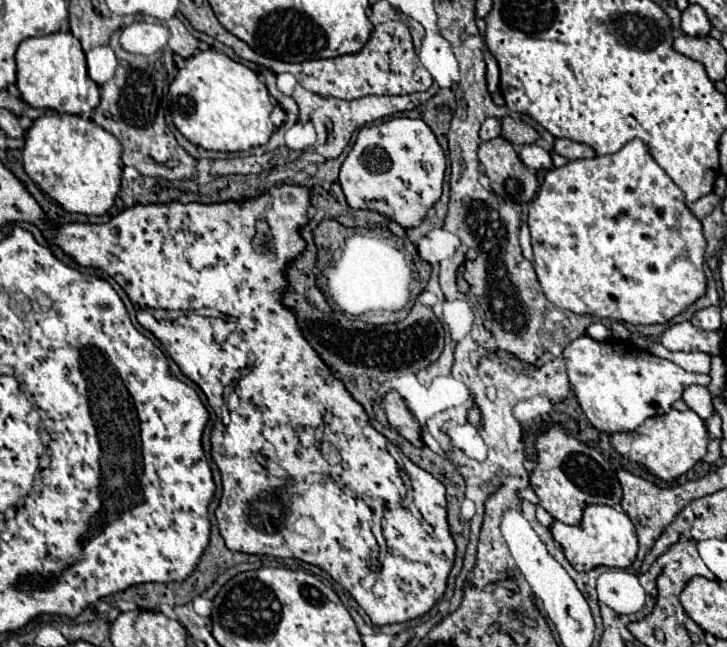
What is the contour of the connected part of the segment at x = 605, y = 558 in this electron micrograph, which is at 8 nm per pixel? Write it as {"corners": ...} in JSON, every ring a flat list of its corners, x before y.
{"corners":[[588,505,584,509,584,517,582,517,580,525,572,527,572,525,564,525,560,521,554,521,550,531,552,531,554,541,558,541,562,545,566,559,572,563,572,567,576,571,590,571,598,565,626,569,636,559,638,539,636,539,636,529,634,529,632,521,628,519,626,513,622,513,614,507,608,507,608,505,602,505,602,507]]}

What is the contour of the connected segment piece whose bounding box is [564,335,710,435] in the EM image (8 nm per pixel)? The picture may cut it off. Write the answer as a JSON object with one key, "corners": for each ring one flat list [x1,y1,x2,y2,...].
{"corners":[[588,335,574,339,564,349,564,361,576,399,588,421,602,433,630,433,636,431,648,417,664,415,672,403,682,397,690,385,706,387,710,375,688,373,668,359,660,359,646,349,622,341,596,341]]}

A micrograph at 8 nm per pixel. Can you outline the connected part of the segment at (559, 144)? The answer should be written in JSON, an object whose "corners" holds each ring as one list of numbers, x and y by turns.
{"corners":[[556,139,554,143,554,151,568,157,570,161,574,159,588,159,588,157,594,157,596,151,592,147,586,147,586,143,574,143,572,139]]}

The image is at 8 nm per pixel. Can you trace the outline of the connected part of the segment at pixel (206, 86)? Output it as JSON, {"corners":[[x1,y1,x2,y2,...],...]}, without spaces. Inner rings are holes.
{"corners":[[214,49,200,51,198,55,186,61,186,67,178,71,176,79,170,85,170,111,174,125,178,131,198,147,214,149,214,151,246,151,250,147,258,147,268,143,270,135,274,133,274,123,270,121,272,101,268,95,266,85,260,77,246,65,230,59,224,53]]}

